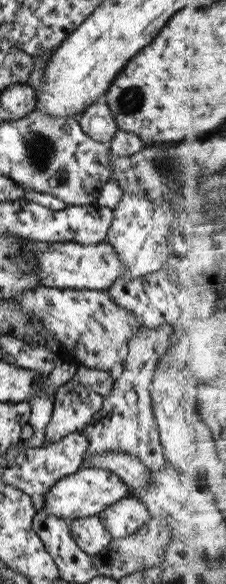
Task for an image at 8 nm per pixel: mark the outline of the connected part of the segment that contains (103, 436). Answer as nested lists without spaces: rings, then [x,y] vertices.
[[[166,323],[154,329],[135,332],[128,337],[127,358],[113,380],[111,391],[104,397],[97,414],[92,415],[90,422],[83,428],[87,436],[87,448],[80,468],[86,466],[86,456],[93,456],[105,450],[115,450],[135,456],[148,471],[163,470],[166,460],[150,408],[149,386],[154,364],[165,351],[172,331],[173,325]]]

